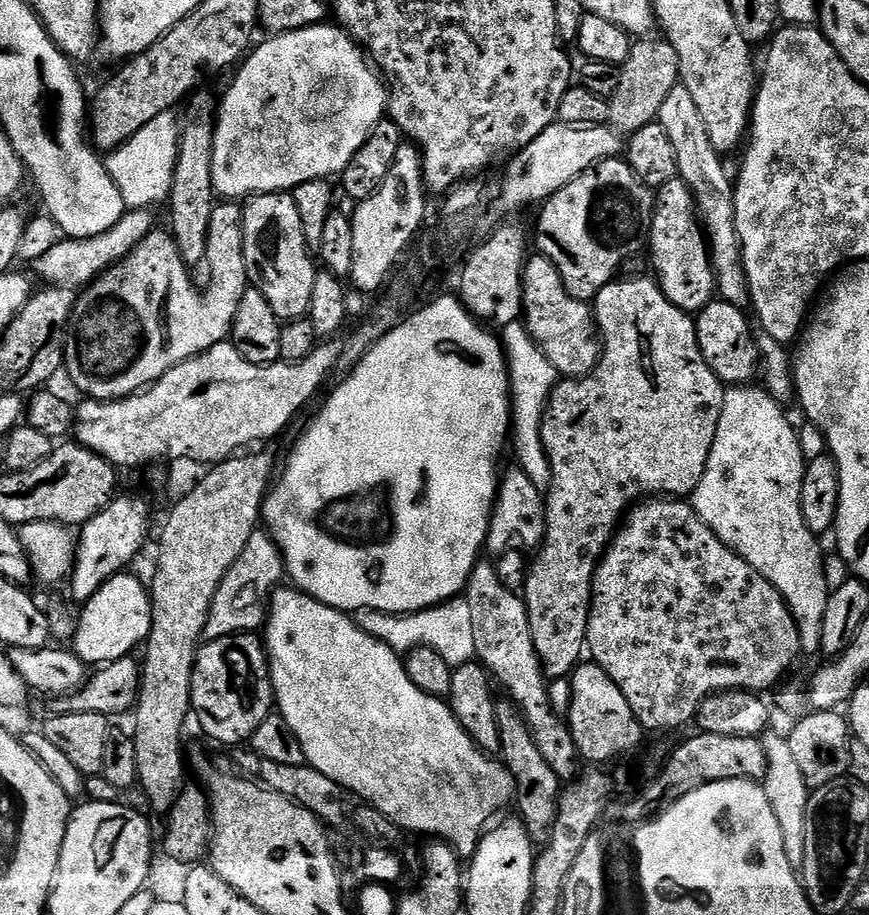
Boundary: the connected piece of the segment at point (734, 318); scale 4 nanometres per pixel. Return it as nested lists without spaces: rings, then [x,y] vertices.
[[[713,298],[712,301],[695,313],[698,346],[702,350],[702,358],[706,358],[706,366],[714,370],[714,374],[725,386],[748,386],[757,379],[762,368],[760,345],[757,333],[752,333],[753,321],[743,309],[730,302]]]

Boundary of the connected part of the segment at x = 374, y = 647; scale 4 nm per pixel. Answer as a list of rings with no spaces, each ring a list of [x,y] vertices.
[[[281,586],[277,588],[276,593],[272,596],[270,607],[267,614],[266,631],[268,630],[268,640],[266,636],[266,651],[268,653],[268,667],[272,669],[272,688],[274,691],[274,704],[278,709],[279,715],[286,718],[286,722],[290,722],[290,730],[294,730],[294,734],[298,734],[298,742],[302,742],[302,750],[304,751],[304,758],[308,767],[318,770],[322,774],[326,774],[326,778],[335,780],[337,784],[340,785],[341,789],[345,793],[353,792],[355,799],[357,801],[363,802],[365,804],[372,804],[377,810],[381,811],[382,814],[386,816],[397,825],[397,827],[403,830],[405,833],[408,832],[421,832],[424,836],[432,836],[428,838],[435,838],[437,841],[449,844],[453,850],[458,853],[461,858],[471,858],[476,852],[476,846],[480,843],[480,837],[482,835],[482,830],[489,827],[488,819],[491,818],[495,812],[500,812],[503,810],[507,804],[511,805],[516,798],[516,783],[514,778],[510,774],[510,770],[504,765],[499,759],[493,758],[489,753],[483,752],[477,744],[475,744],[470,738],[470,734],[465,730],[463,726],[458,722],[458,718],[454,715],[451,707],[441,697],[431,696],[426,694],[422,690],[418,690],[418,686],[414,686],[414,682],[410,682],[410,678],[406,674],[404,669],[404,660],[395,652],[390,646],[386,646],[382,641],[375,640],[370,634],[366,634],[362,629],[356,625],[355,619],[347,612],[339,612],[337,608],[331,608],[326,606],[322,602],[315,600],[313,596],[309,596],[307,592],[302,592],[297,590],[292,586]]]

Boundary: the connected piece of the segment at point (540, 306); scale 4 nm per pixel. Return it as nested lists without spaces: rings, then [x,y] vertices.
[[[539,254],[529,255],[524,264],[524,314],[523,323],[528,325],[538,346],[554,362],[557,373],[564,378],[592,375],[598,366],[602,341],[598,335],[593,309],[585,301],[574,298],[558,274],[558,266],[550,258]]]

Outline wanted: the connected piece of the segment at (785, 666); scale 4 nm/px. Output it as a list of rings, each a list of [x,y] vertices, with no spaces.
[[[648,498],[637,503],[625,515],[622,527],[604,551],[604,557],[596,565],[596,573],[592,579],[592,605],[588,619],[586,648],[594,663],[602,670],[606,670],[606,674],[610,674],[610,682],[614,682],[618,690],[622,690],[626,702],[630,702],[630,710],[634,710],[638,722],[649,733],[672,732],[675,728],[691,725],[702,702],[706,702],[706,698],[710,698],[715,692],[739,690],[764,694],[767,688],[775,689],[788,676],[786,674],[791,670],[792,663],[802,656],[796,619],[788,609],[782,594],[778,594],[778,590],[770,586],[770,582],[766,582],[766,578],[762,578],[762,574],[758,574],[758,570],[754,570],[750,562],[746,562],[737,552],[727,548],[716,537],[714,530],[710,530],[710,526],[702,522],[702,518],[693,510],[691,503],[684,498]]]

